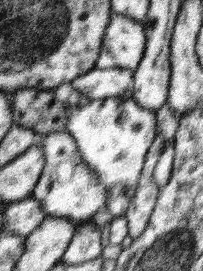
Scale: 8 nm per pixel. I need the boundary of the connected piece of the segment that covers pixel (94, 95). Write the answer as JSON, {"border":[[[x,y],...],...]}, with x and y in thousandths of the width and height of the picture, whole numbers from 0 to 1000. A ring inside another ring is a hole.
{"border":[[[458,251],[355,303],[355,332],[384,332],[443,369],[591,358],[655,303],[655,262],[635,251]]]}

